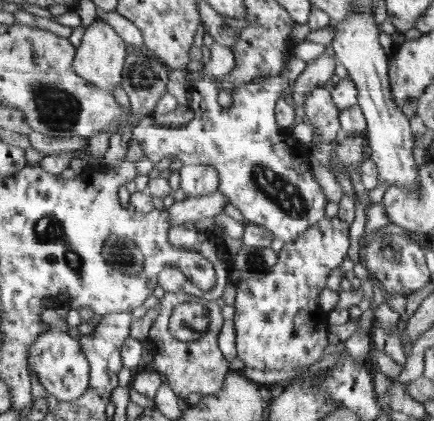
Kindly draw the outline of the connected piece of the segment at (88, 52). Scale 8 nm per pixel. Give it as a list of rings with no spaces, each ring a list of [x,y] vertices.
[[[103,20],[98,23],[93,22],[87,27],[81,46],[76,48],[73,67],[75,67],[76,73],[85,80],[92,82],[103,90],[115,92],[117,88],[121,88],[123,68],[125,68],[129,51],[129,45],[123,42],[123,38],[115,32],[115,28],[111,24],[107,24]]]

